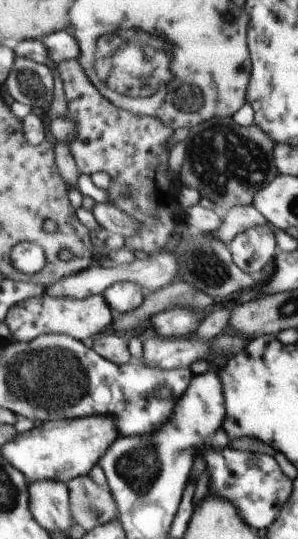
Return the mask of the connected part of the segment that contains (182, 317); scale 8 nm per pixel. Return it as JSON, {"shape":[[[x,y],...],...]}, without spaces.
{"shape":[[[174,307],[156,314],[150,318],[155,332],[164,338],[187,337],[197,329],[199,318],[190,309]]]}

